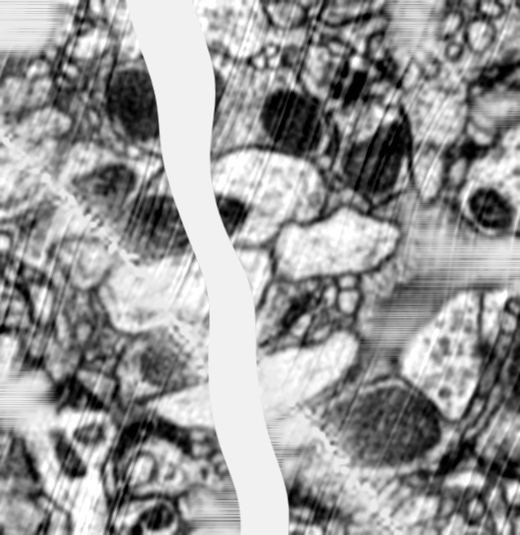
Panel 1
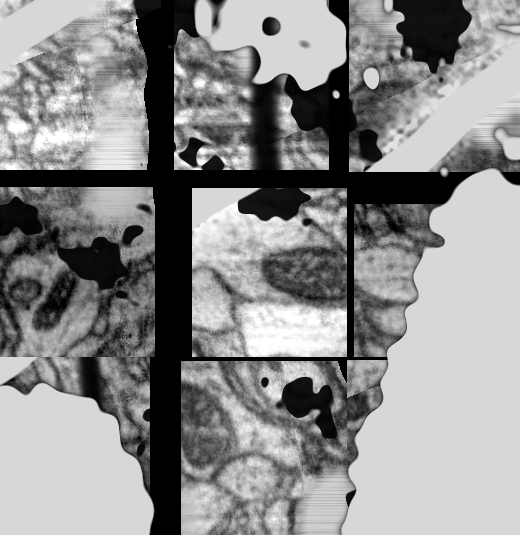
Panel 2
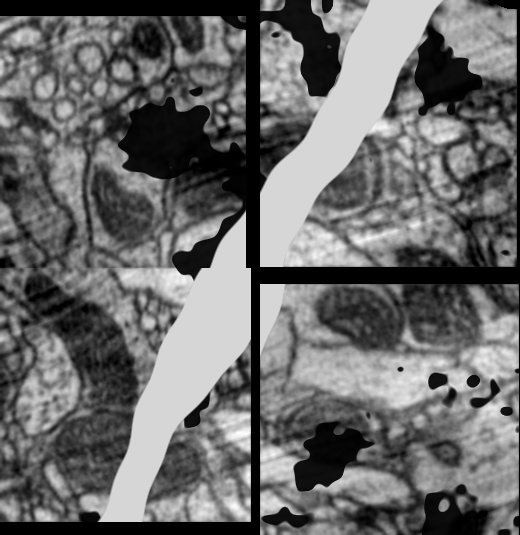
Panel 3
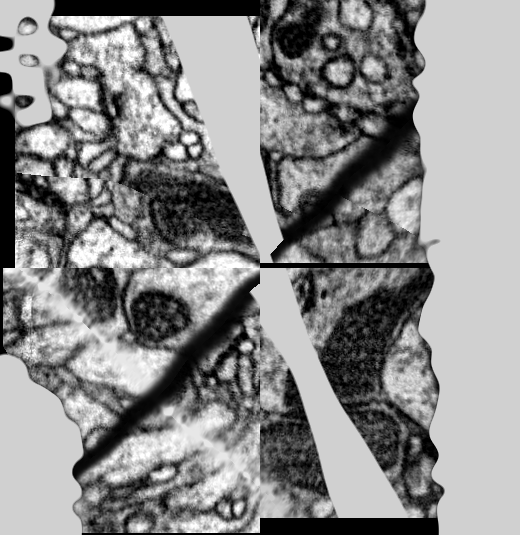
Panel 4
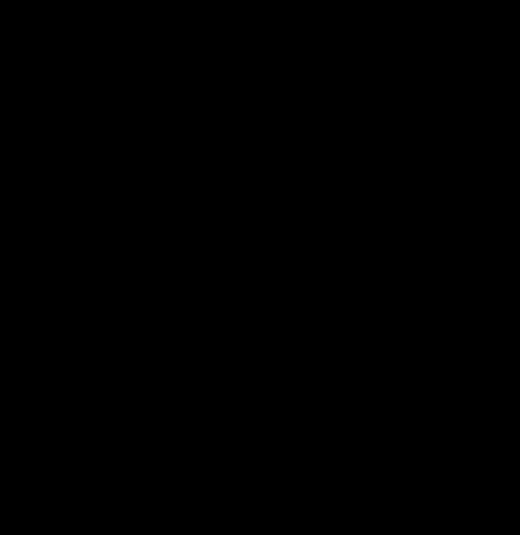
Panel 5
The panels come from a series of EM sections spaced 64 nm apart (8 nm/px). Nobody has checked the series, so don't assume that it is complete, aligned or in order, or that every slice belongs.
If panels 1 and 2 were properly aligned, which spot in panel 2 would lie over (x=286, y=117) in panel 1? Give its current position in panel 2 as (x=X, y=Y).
(x=363, y=121)

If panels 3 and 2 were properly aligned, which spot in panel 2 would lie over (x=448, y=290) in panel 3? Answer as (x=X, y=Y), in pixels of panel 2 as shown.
(x=210, y=405)

